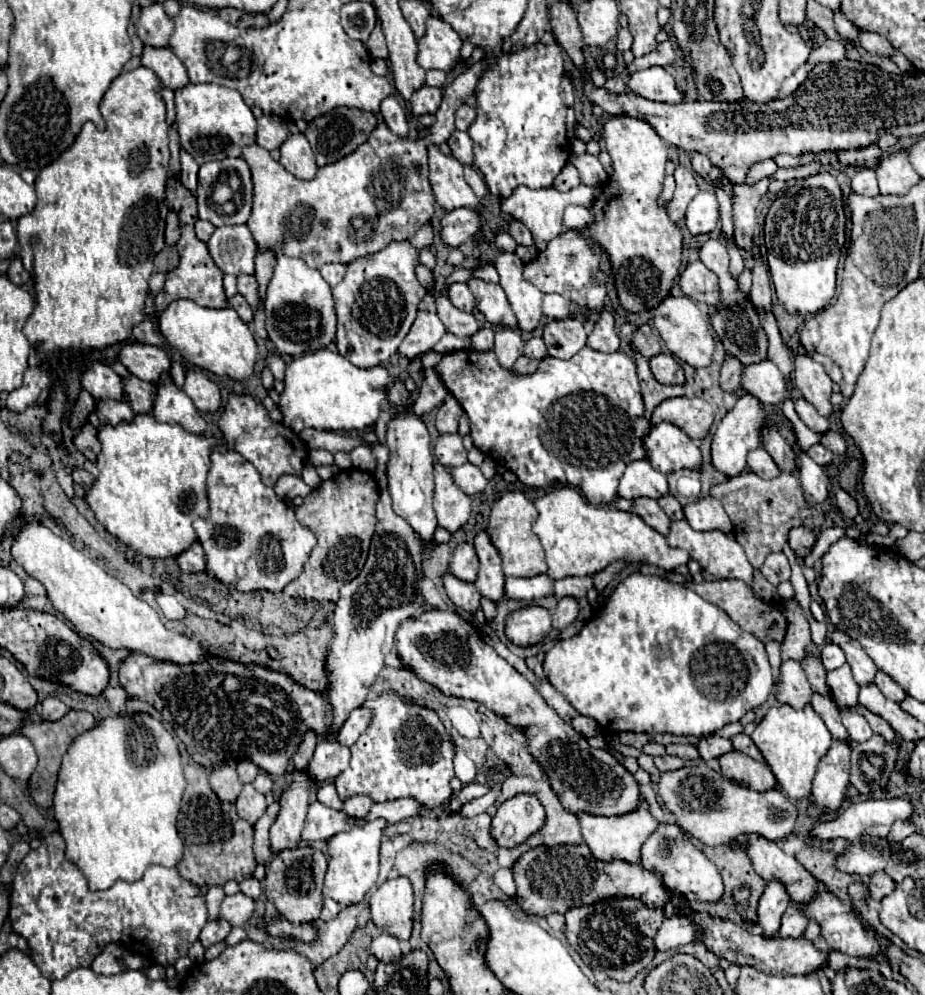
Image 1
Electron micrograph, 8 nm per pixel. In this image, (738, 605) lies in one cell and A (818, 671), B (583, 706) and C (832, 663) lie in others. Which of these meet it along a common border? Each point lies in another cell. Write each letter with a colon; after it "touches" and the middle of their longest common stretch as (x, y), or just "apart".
A: apart
B: touches (726, 614)
C: apart

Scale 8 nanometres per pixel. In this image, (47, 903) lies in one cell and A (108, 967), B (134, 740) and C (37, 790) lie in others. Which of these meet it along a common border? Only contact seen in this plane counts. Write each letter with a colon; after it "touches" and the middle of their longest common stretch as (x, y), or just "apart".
A: touches (104, 948)
B: touches (116, 881)
C: apart

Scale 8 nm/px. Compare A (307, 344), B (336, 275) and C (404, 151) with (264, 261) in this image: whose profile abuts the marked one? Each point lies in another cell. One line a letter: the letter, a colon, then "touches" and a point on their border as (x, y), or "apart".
A: touches (269, 280)
B: apart
C: touches (267, 250)

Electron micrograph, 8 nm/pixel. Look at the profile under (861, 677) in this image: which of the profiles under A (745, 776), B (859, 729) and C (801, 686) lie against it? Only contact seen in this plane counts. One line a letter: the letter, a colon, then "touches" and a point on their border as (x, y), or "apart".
A: apart
B: apart
C: apart

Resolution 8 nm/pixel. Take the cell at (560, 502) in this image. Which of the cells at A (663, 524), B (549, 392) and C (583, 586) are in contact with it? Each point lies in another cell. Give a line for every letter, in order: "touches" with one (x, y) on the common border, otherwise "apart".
A: touches (648, 524)
B: touches (580, 492)
C: touches (574, 575)

